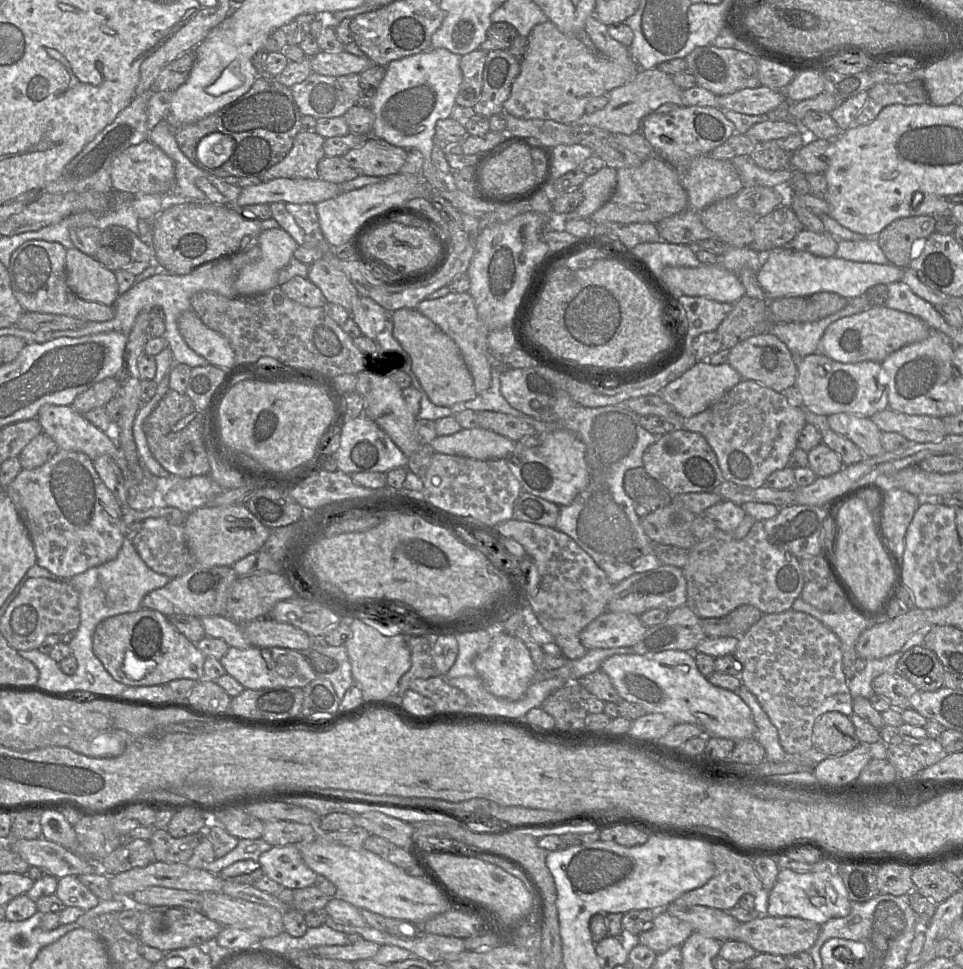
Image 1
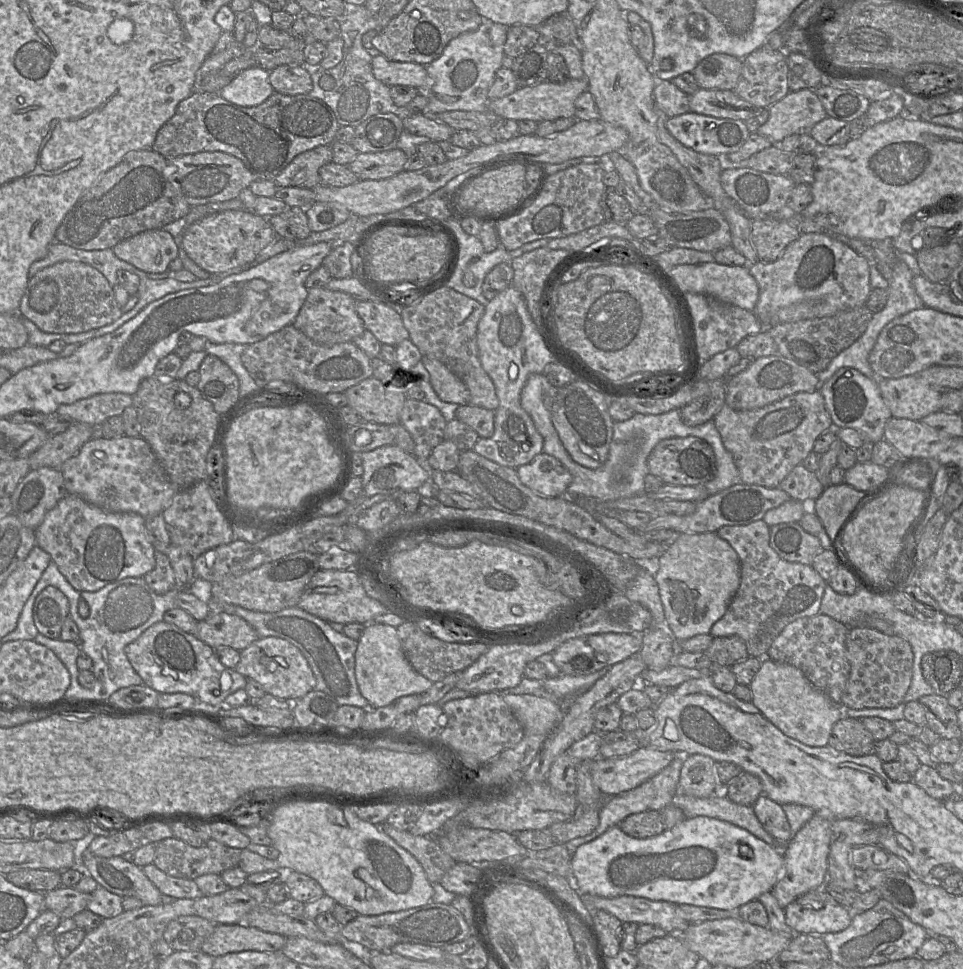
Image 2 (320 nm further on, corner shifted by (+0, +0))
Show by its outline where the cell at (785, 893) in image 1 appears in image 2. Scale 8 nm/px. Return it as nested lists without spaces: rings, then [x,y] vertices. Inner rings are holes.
[[[824,890],[824,893],[819,893],[817,895],[816,902],[822,903],[822,907],[820,909],[803,906],[798,901],[791,902],[784,909],[786,923],[793,929],[794,935],[810,933],[837,933],[850,926],[853,919],[853,914],[850,909],[839,904],[826,890]]]

